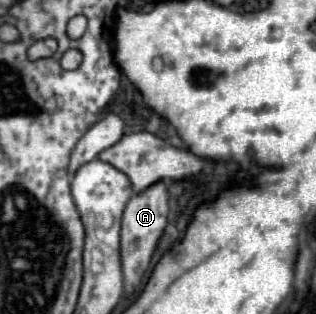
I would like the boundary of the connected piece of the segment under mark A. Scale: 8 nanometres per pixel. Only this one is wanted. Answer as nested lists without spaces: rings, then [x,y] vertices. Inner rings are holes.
[[[163,182],[153,184],[145,192],[137,194],[125,206],[123,222],[121,222],[121,270],[123,270],[123,282],[125,282],[125,298],[131,298],[137,292],[137,288],[141,286],[141,278],[149,270],[157,244],[169,224],[167,214],[169,214],[167,190],[165,190]]]

